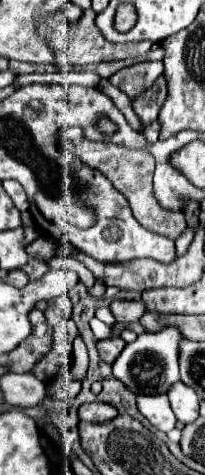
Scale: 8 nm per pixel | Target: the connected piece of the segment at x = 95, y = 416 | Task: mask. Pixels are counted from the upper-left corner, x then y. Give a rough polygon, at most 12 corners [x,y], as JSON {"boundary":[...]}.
{"boundary":[[86,403],[78,409],[82,421],[104,423],[118,415],[108,403]]}

